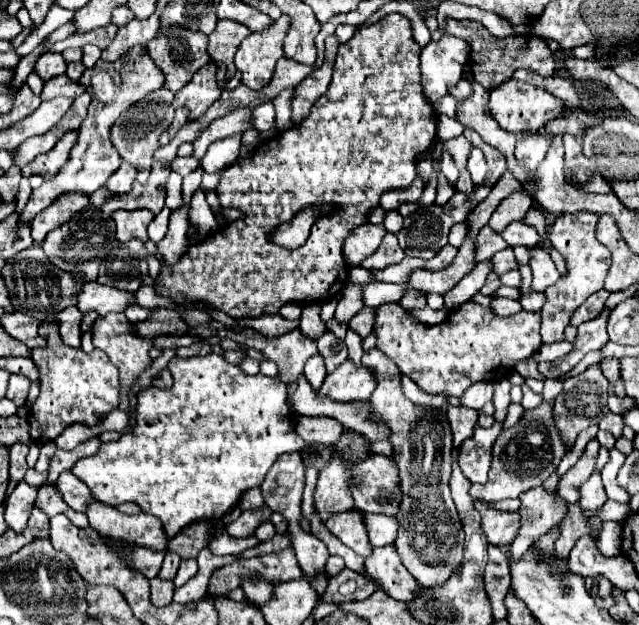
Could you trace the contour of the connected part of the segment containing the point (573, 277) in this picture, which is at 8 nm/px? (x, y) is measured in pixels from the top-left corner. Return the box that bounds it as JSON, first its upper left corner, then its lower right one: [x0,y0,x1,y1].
[540,211,610,345]

